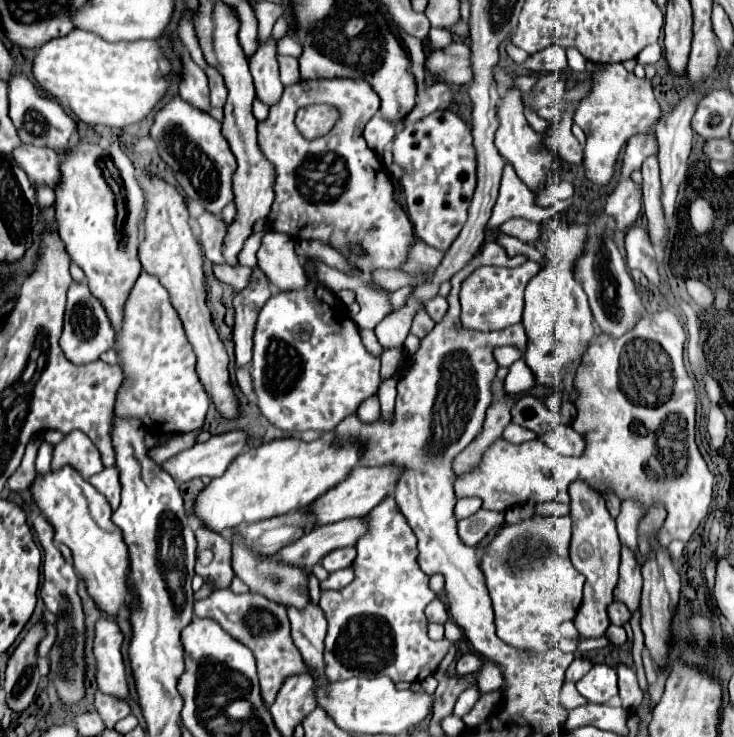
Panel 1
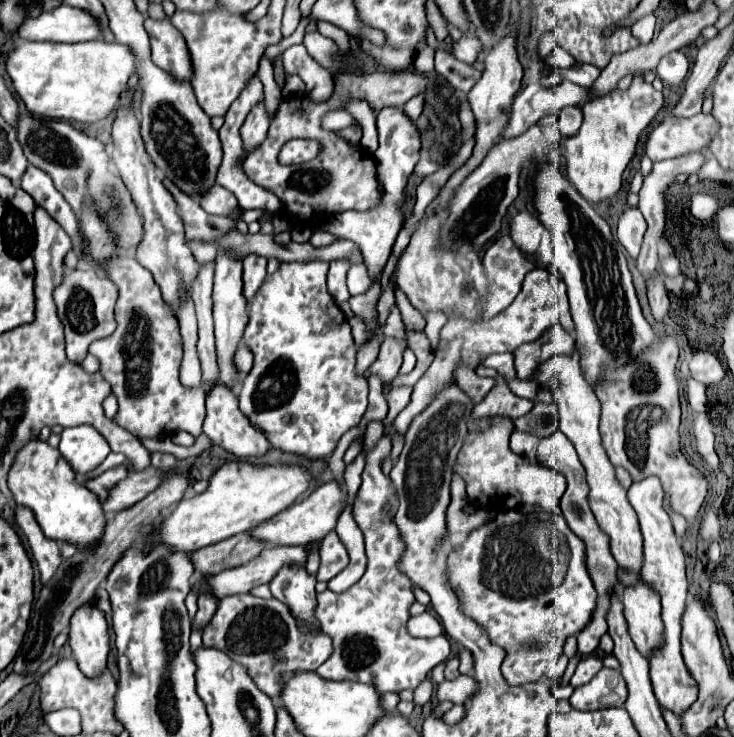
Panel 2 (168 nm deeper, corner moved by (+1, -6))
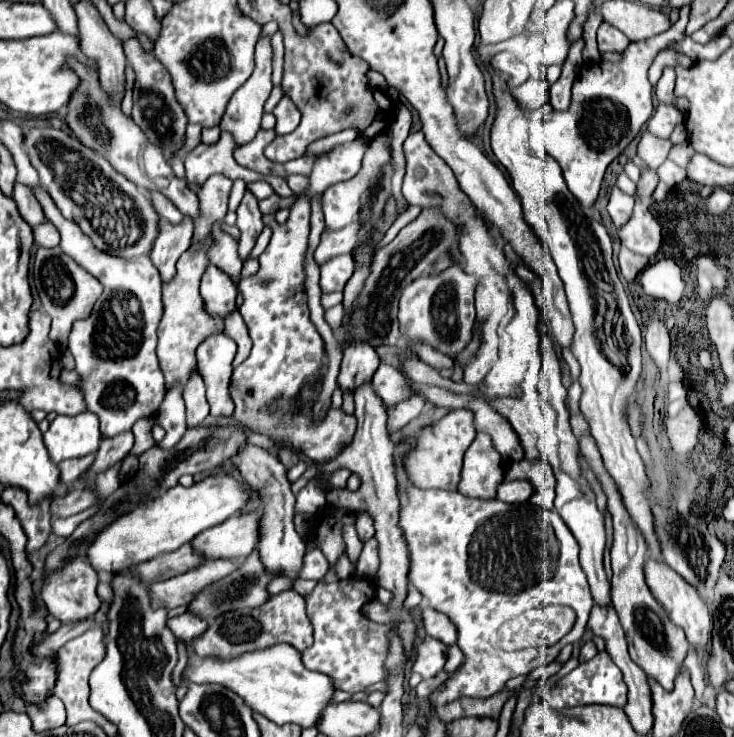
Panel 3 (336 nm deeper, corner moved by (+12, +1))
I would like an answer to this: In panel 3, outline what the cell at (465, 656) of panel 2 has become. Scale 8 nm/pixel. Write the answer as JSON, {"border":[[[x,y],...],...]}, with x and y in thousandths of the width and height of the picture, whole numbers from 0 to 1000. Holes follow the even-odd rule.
{"border":[[[575,821],[572,834],[575,834],[575,848],[578,848],[580,862],[602,870],[605,875],[621,872],[621,851],[610,840],[610,834],[605,834],[594,826],[586,826],[580,821]]]}

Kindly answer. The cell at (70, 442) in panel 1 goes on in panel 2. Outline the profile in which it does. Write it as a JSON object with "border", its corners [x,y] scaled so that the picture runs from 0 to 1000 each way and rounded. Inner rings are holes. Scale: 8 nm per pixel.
{"border":[[[116,575],[86,583],[80,613],[108,646],[116,646],[124,635],[132,635],[151,611],[135,586]]]}

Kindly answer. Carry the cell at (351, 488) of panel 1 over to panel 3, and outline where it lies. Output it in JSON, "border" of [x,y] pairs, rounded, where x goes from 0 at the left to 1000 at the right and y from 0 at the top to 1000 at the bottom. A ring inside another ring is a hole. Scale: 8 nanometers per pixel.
{"border":[[[349,696],[319,699],[311,707],[281,718],[262,731],[262,745],[283,758],[319,758],[341,753],[351,739],[351,701]]]}

